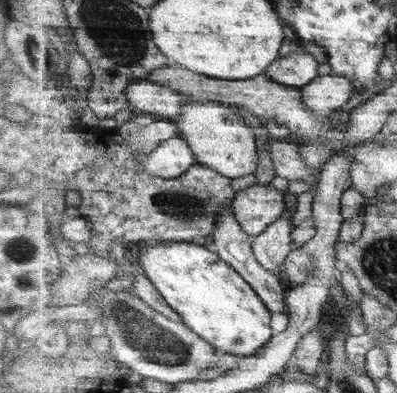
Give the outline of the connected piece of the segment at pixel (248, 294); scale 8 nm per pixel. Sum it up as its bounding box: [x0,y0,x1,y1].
[136,241,274,358]

